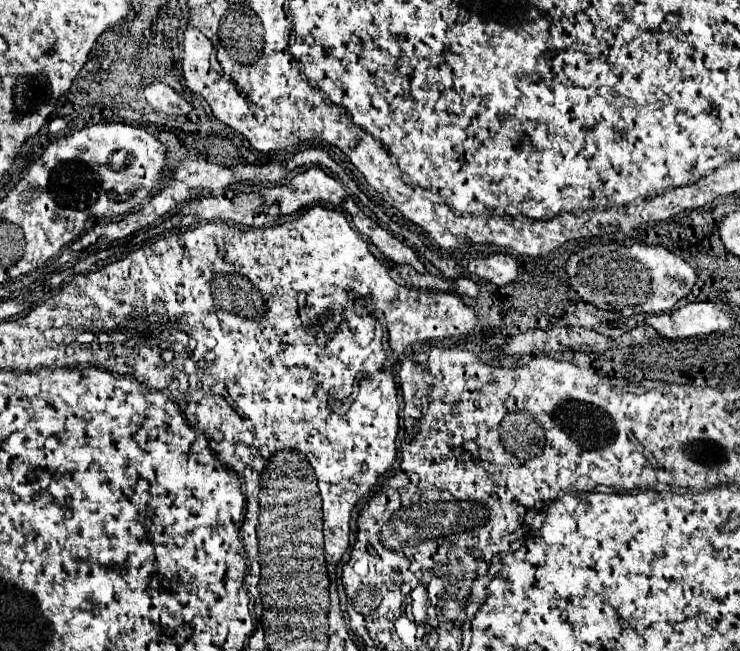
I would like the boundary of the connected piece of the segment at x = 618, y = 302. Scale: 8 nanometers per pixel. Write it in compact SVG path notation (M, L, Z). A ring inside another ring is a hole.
M594 244L572 254L566 262L570 284L584 302L594 304L600 310L612 310L622 316L648 316L670 312L678 300L686 298L696 280L696 270L666 250L664 246L620 246L620 244Z

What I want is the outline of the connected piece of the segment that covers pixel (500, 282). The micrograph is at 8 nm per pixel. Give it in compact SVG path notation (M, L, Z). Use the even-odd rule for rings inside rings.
M492 254L482 260L478 260L474 274L480 276L482 280L494 282L496 286L506 286L516 280L518 276L518 264L512 256L508 254Z

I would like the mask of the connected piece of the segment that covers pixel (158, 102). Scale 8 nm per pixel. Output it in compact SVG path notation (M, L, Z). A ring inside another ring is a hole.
M154 82L146 86L144 96L152 104L154 110L164 112L164 114L186 114L190 110L188 102L174 88L162 82Z

